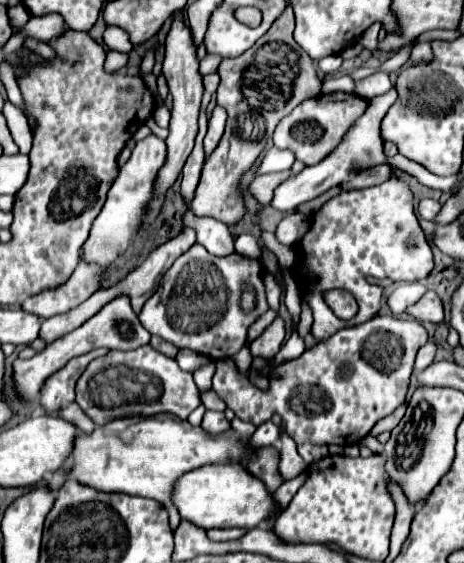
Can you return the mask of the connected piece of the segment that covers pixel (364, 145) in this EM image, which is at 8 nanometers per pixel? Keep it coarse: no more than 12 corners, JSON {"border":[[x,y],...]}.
{"border":[[397,92],[371,98],[339,146],[275,190],[293,210],[385,162],[379,124]]}

